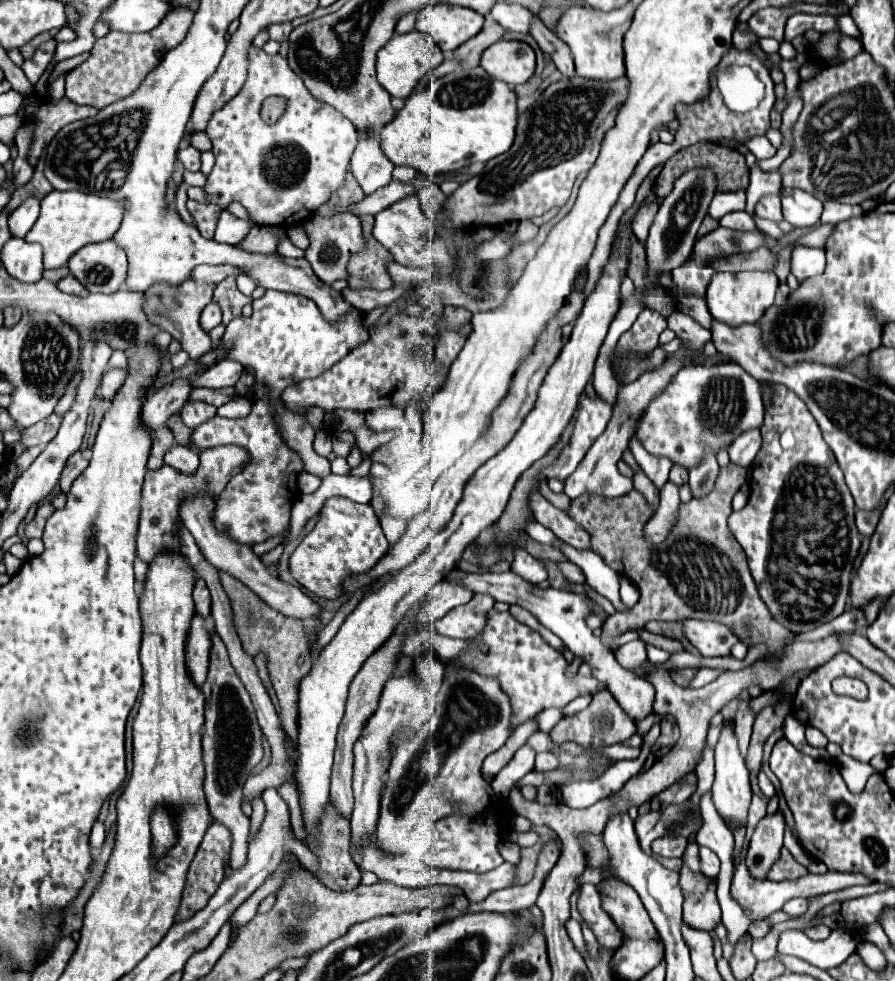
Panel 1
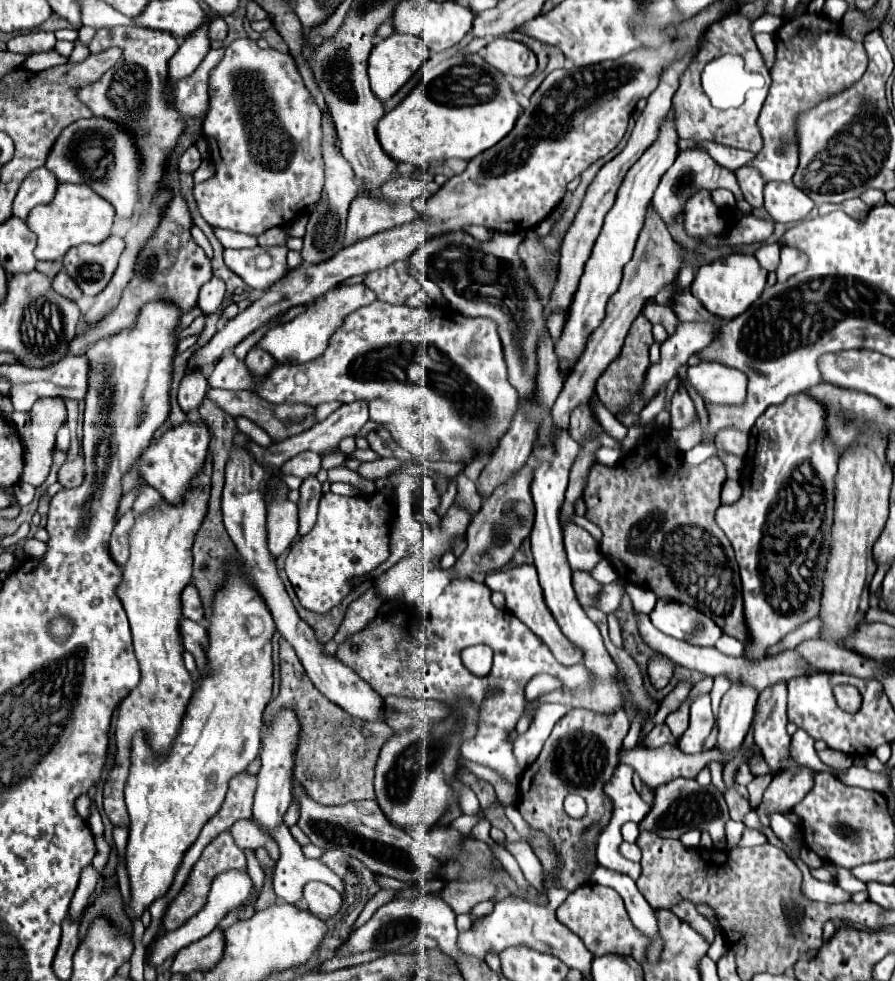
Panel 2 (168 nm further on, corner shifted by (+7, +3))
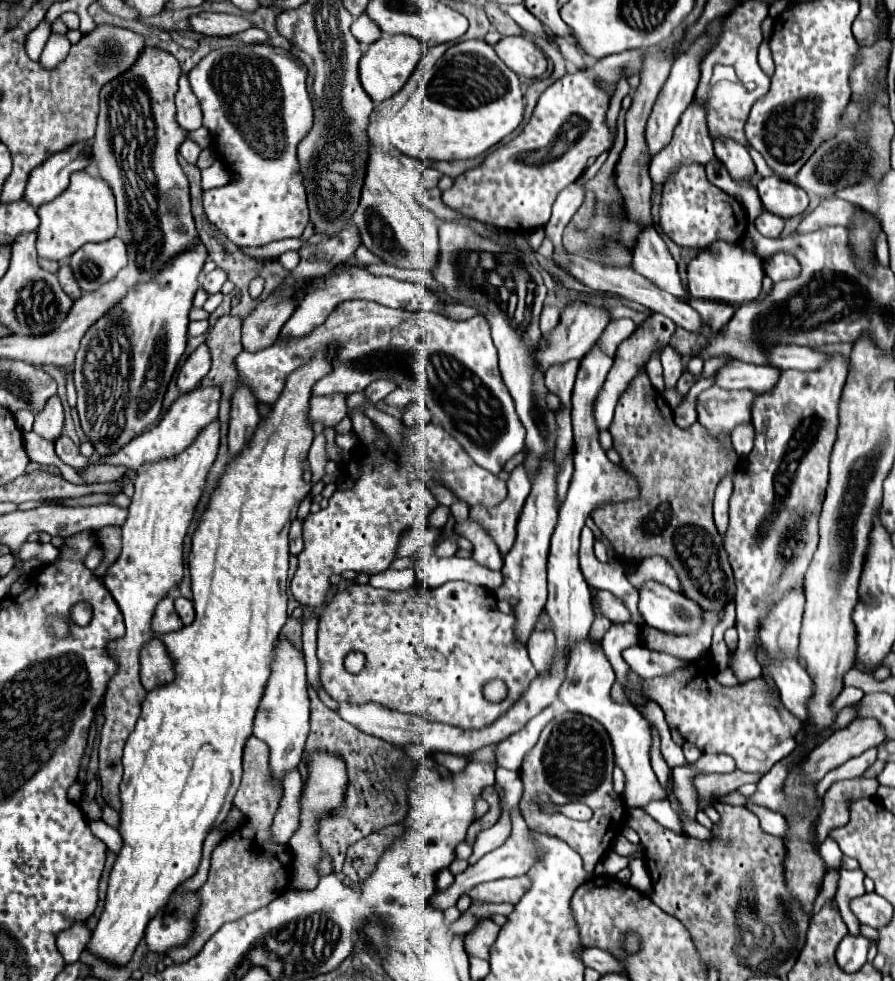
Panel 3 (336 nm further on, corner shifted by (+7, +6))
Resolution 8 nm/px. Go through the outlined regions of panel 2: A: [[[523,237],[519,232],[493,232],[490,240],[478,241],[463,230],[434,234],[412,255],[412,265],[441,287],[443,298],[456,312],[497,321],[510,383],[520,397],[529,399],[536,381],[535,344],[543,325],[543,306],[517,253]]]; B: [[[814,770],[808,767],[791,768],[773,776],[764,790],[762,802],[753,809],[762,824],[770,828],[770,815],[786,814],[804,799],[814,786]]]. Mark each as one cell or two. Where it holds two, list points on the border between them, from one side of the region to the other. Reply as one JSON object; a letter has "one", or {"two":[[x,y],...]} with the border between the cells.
{"A":"one","B":"one"}

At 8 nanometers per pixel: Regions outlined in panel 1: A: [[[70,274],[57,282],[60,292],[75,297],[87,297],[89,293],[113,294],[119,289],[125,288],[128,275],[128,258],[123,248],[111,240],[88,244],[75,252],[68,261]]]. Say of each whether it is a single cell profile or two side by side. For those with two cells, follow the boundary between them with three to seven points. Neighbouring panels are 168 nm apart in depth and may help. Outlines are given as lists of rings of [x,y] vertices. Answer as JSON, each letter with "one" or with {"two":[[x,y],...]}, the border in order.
{"A":{"two":[[70,274],[80,283],[90,292]]}}

